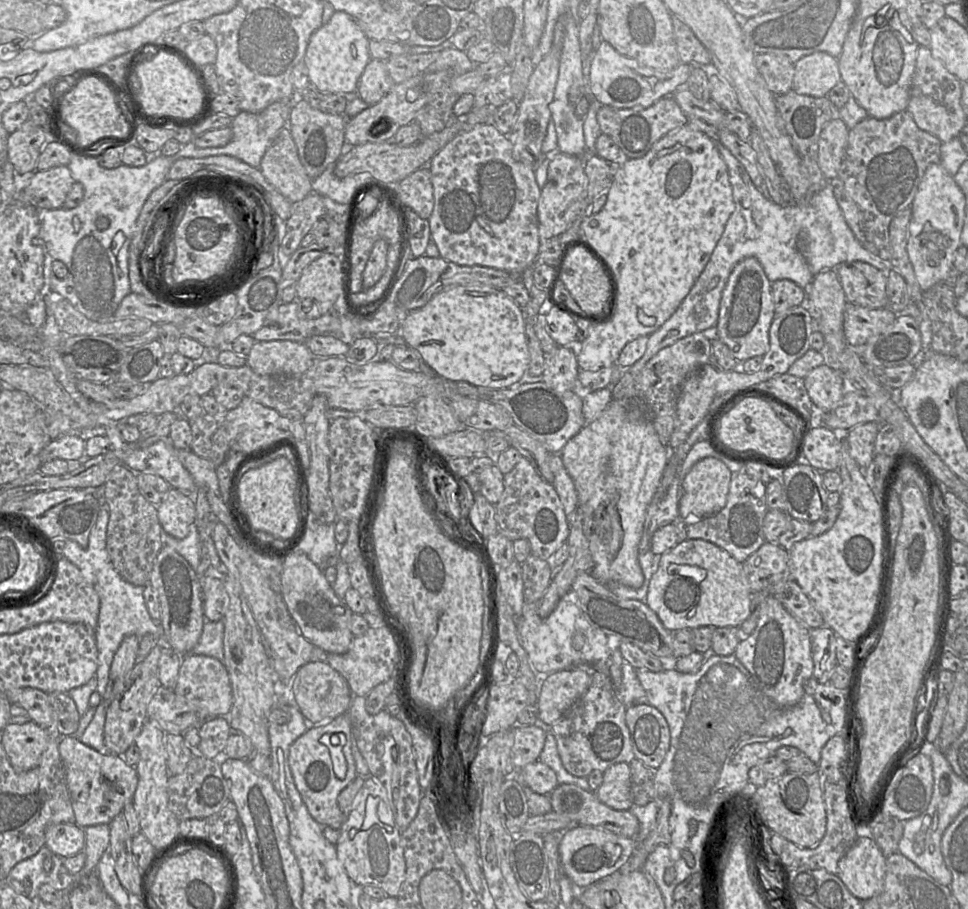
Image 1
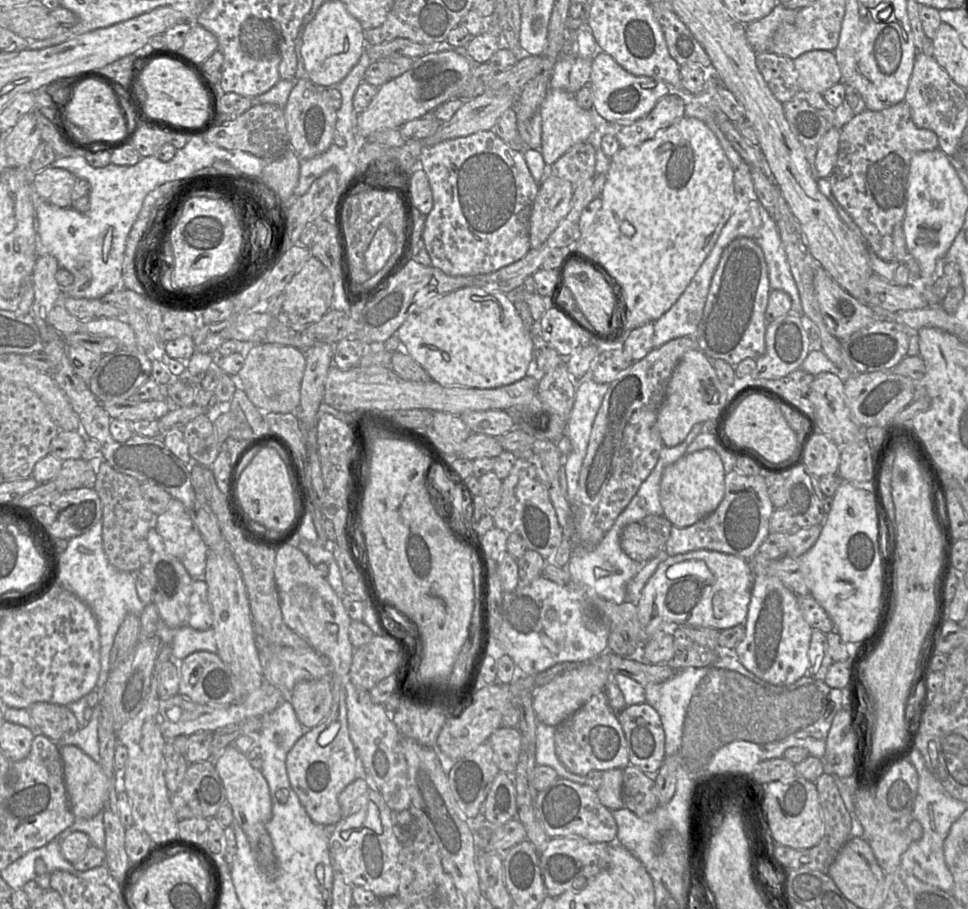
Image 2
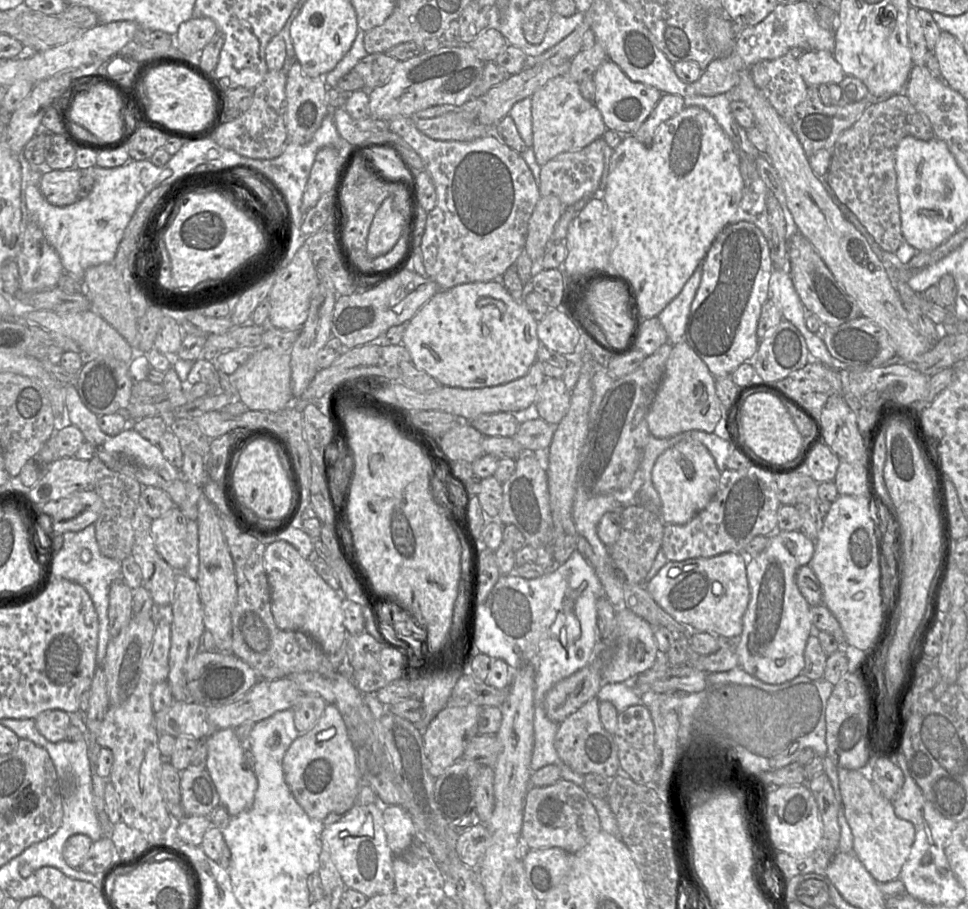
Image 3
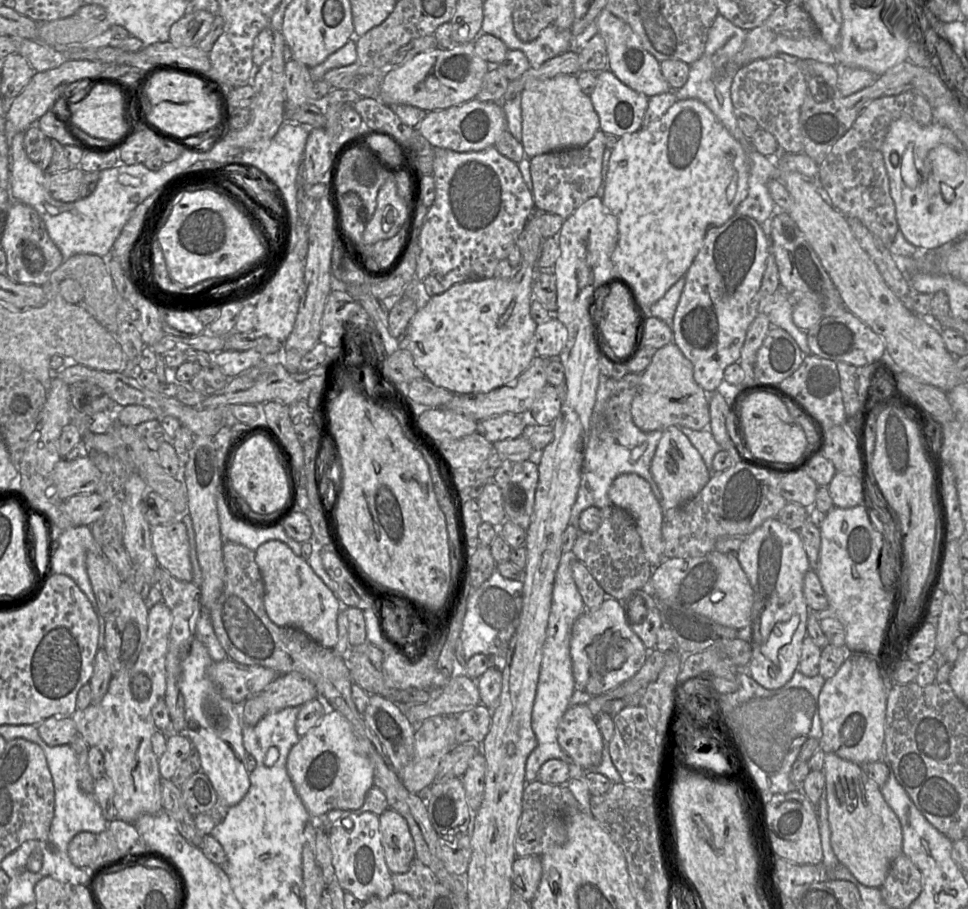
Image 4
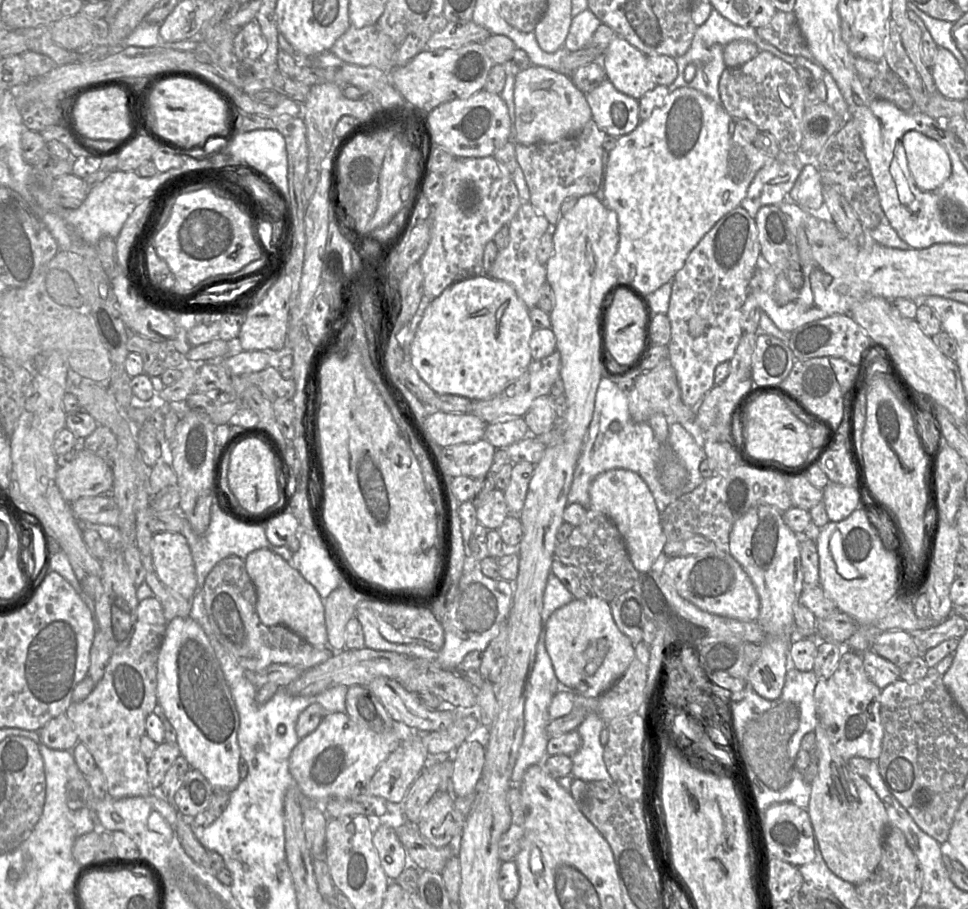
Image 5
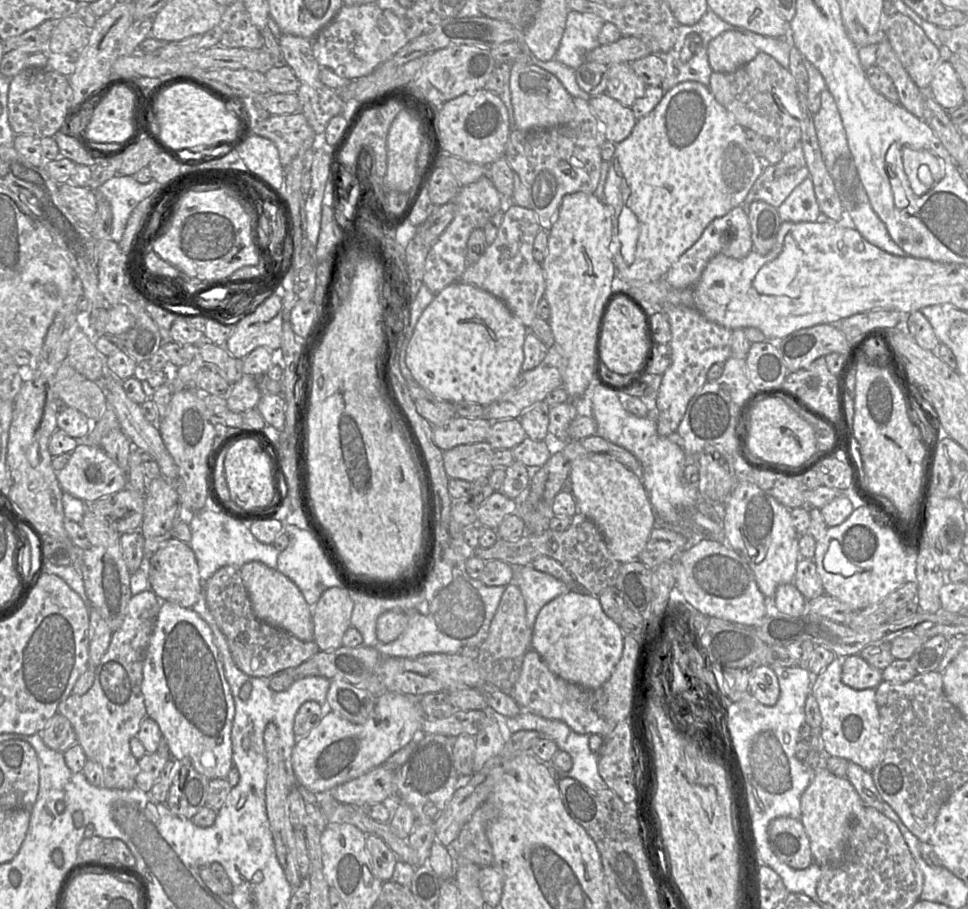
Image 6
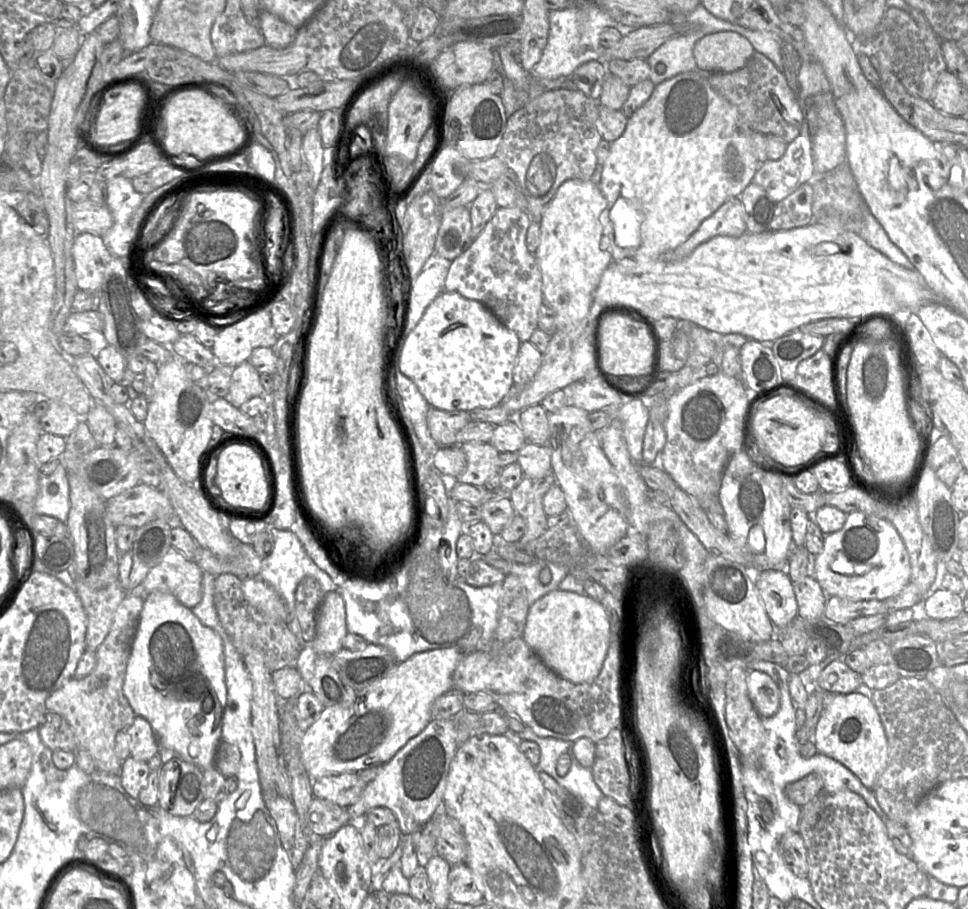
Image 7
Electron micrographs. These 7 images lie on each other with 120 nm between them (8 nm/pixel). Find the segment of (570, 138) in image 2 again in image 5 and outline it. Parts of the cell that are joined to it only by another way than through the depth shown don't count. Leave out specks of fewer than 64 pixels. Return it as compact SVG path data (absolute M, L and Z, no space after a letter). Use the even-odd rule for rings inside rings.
M530 65L515 75L515 143L531 145L553 143L581 131L592 119L586 94L580 91L571 77L550 68Z

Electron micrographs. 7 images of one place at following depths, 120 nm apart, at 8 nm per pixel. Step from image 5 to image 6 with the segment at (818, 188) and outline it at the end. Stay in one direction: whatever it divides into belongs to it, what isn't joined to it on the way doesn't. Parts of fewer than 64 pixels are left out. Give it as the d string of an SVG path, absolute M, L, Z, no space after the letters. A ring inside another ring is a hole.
M807 177L777 208L782 222L815 222L822 213L815 195L813 181Z

